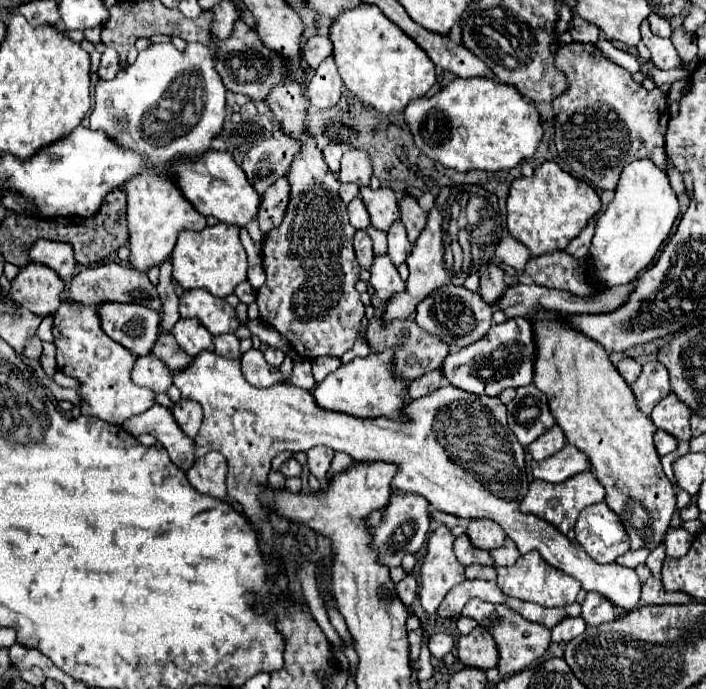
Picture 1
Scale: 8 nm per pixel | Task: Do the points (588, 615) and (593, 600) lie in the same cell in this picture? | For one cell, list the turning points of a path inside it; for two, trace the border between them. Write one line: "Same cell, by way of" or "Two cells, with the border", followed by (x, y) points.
Same cell, by way of (586, 613)

